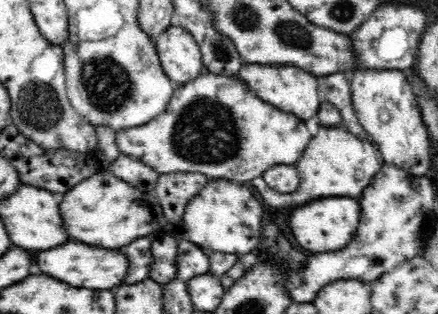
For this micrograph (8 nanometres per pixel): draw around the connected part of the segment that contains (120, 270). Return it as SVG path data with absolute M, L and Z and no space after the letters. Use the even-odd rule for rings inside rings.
M73 241L61 245L61 247L53 247L49 251L37 253L35 263L41 269L41 273L47 273L49 277L55 277L73 287L87 287L87 289L111 289L115 285L121 285L121 281L127 273L127 259L125 259L123 251L89 247L85 243L73 243Z

